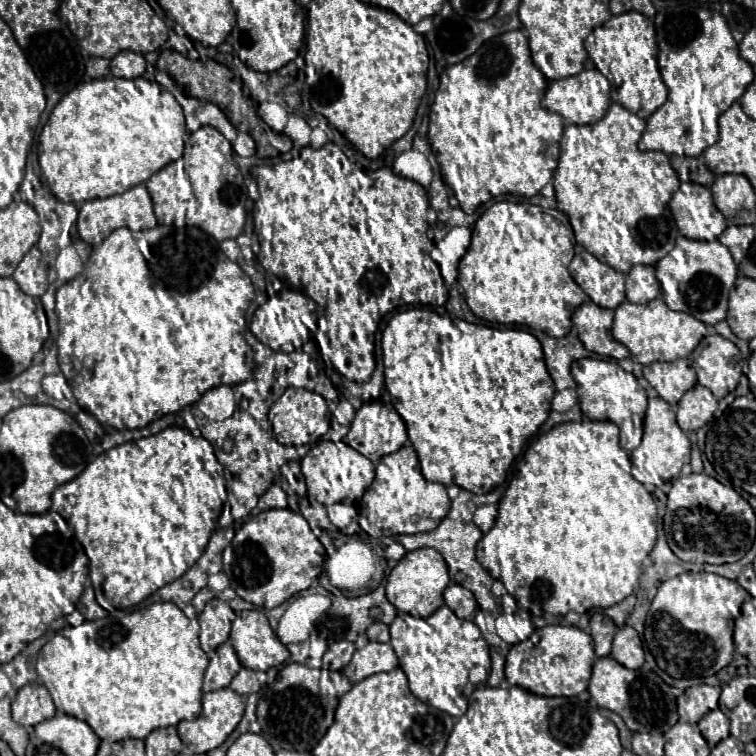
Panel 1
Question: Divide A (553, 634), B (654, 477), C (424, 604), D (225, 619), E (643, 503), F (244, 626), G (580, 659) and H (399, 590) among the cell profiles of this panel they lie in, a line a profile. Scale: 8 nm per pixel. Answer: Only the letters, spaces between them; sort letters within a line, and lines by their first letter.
A G
B
C H
D
E
F

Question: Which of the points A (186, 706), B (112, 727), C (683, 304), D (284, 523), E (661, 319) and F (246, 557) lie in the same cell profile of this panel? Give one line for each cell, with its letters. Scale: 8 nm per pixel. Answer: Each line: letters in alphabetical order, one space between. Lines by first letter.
A B
C
D F
E

